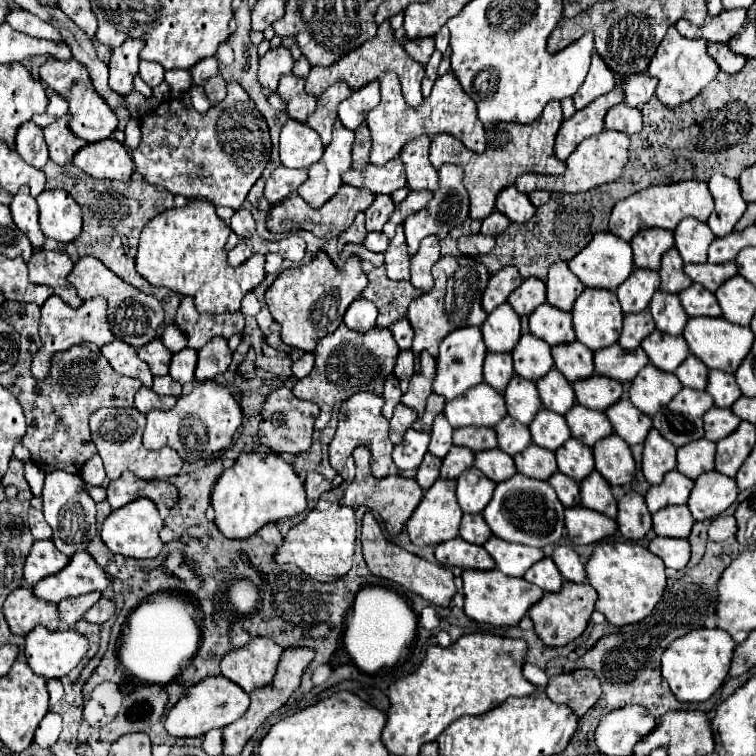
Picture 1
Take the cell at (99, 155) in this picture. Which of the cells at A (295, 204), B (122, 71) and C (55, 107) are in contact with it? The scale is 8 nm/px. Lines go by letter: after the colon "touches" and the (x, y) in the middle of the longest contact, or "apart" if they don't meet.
A: apart
B: apart
C: apart

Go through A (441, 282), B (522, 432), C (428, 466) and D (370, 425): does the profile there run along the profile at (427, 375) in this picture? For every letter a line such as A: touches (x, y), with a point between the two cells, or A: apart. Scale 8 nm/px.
A: touches (419, 359)
B: apart
C: apart
D: apart

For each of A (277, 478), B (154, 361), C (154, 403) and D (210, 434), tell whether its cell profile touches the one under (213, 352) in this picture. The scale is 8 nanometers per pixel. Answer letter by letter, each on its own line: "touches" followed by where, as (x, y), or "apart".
A: apart
B: apart
C: apart
D: touches (209, 380)

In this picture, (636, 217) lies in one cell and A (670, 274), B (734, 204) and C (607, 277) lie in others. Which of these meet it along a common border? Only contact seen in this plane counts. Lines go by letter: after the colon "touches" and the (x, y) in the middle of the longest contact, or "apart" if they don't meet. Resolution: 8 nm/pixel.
A: apart
B: touches (712, 199)
C: touches (618, 236)

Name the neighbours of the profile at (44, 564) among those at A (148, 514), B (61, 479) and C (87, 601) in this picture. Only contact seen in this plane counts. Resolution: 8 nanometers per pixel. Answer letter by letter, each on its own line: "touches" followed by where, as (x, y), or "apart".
A: apart
B: touches (58, 548)
C: apart

